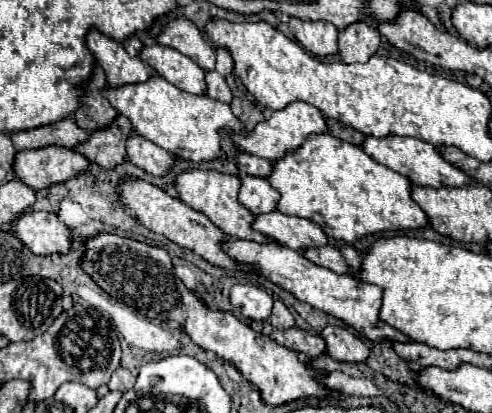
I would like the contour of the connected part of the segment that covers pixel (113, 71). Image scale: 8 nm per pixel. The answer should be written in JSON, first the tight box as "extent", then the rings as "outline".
{"extent":[86,28,156,86],"outline":[[[90,28],[86,34],[86,46],[106,72],[106,80],[110,86],[146,82],[156,74],[138,58],[138,52],[142,50],[142,42],[138,40],[138,36],[130,36],[118,42],[104,36],[96,28]]]}

